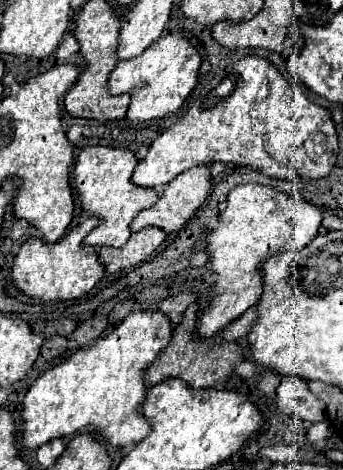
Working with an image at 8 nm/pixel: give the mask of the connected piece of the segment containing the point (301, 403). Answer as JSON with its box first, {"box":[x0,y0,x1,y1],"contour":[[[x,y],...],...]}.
{"box":[274,376,326,424],"contour":[[[294,376],[282,378],[282,382],[276,390],[274,404],[276,404],[278,412],[282,412],[284,416],[292,416],[292,418],[306,420],[306,422],[312,422],[312,424],[326,420],[326,414],[324,414],[326,408],[322,404],[322,400],[318,400],[308,390],[306,382],[294,380]]]}

